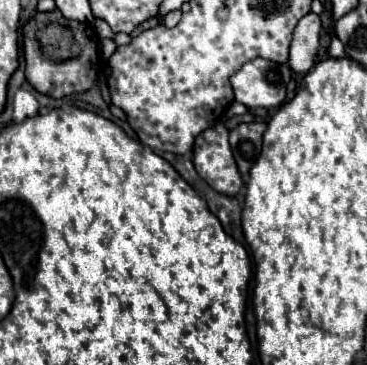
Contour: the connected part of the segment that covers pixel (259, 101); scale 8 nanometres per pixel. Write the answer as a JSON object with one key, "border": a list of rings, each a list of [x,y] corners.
{"border":[[[253,59],[231,75],[231,87],[235,101],[243,103],[245,107],[271,109],[285,101],[289,79],[289,65],[279,65],[269,59]]]}

